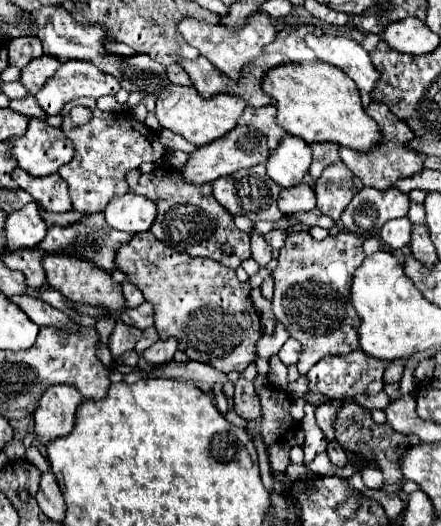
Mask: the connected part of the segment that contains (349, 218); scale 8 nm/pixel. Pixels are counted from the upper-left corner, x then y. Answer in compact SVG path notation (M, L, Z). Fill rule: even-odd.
M364 187L344 209L340 223L346 231L356 233L358 237L378 235L380 227L396 217L406 217L410 199L398 189L378 191L374 187Z

